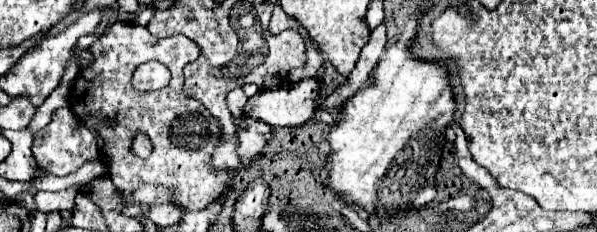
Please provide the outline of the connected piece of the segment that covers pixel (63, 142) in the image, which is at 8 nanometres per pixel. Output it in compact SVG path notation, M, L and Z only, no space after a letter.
M68 106L54 110L50 124L34 134L32 152L34 152L34 158L36 158L38 166L40 166L42 170L54 174L54 176L72 174L72 172L76 172L80 166L84 166L86 162L98 158L94 134L92 134L86 126L82 126L82 124L78 122L78 118L74 116L74 112L72 112Z

